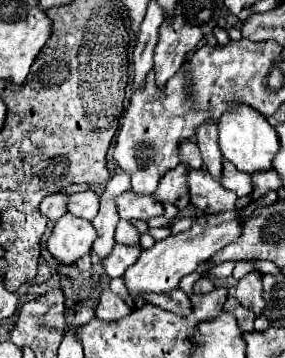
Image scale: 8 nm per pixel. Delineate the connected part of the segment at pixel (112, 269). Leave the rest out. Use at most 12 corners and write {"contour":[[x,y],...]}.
{"contour":[[115,243],[101,259],[111,279],[121,277],[137,261],[141,249]]}

